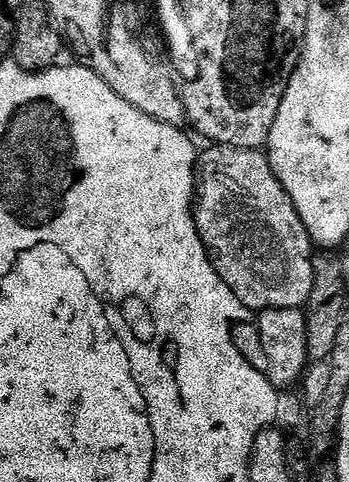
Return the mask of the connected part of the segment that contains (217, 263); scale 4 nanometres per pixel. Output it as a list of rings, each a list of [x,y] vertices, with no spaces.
[[[212,144],[198,154],[197,157],[197,200],[193,205],[195,214],[195,226],[201,235],[201,243],[207,252],[207,258],[213,263],[217,275],[225,279],[229,291],[237,295],[237,299],[246,309],[262,311],[264,309],[303,309],[307,304],[309,295],[313,291],[313,242],[309,231],[305,231],[305,223],[301,223],[301,215],[297,215],[297,207],[293,207],[293,199],[281,187],[277,175],[271,166],[271,160],[267,158],[266,152],[257,149],[242,149],[241,147],[229,147],[228,145]]]

